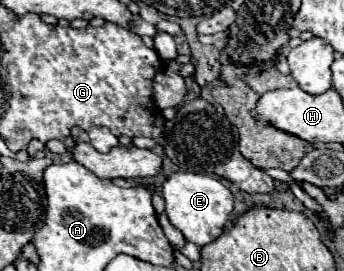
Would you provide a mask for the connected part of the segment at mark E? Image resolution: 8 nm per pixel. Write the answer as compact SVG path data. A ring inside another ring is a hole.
M171 173L161 187L161 195L165 199L165 213L169 221L185 235L187 241L203 247L215 241L231 213L233 213L233 193L213 175L199 175L199 173Z

